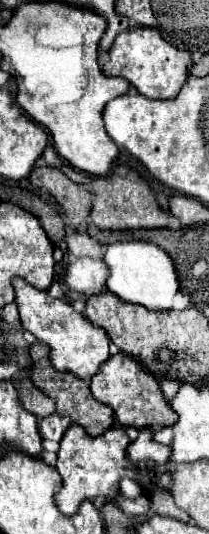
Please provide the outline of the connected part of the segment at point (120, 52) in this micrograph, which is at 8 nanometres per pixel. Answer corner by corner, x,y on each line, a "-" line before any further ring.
133,27
131,31
117,35
109,51
109,61
103,67
103,73
107,77
127,79
141,95
149,99
169,99
175,97
183,83
187,81
189,67
191,67
189,51
181,51
167,43
153,27

